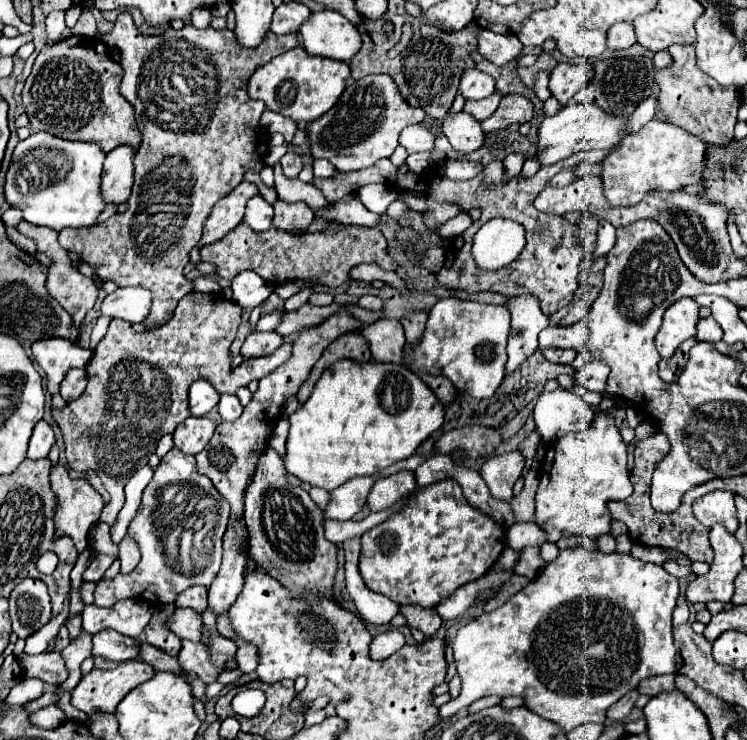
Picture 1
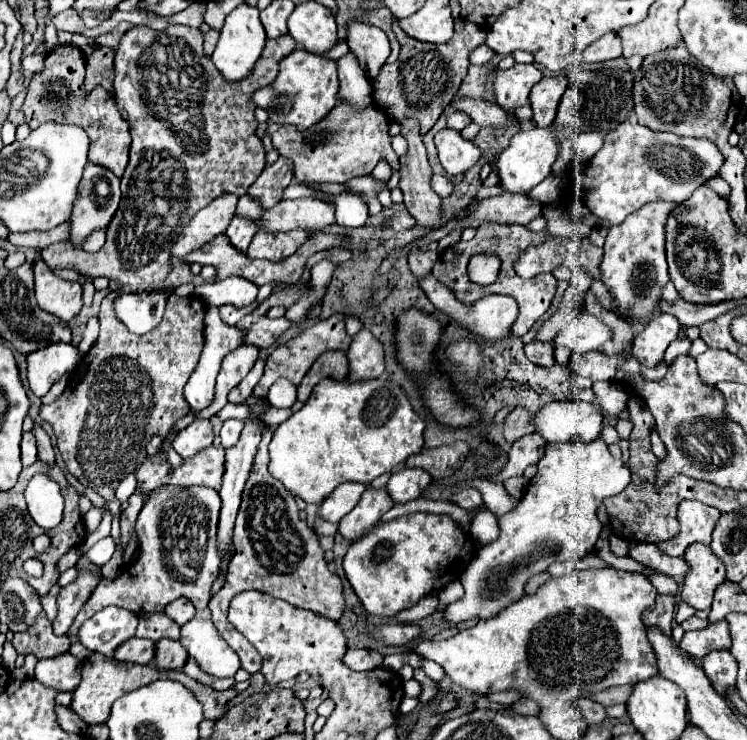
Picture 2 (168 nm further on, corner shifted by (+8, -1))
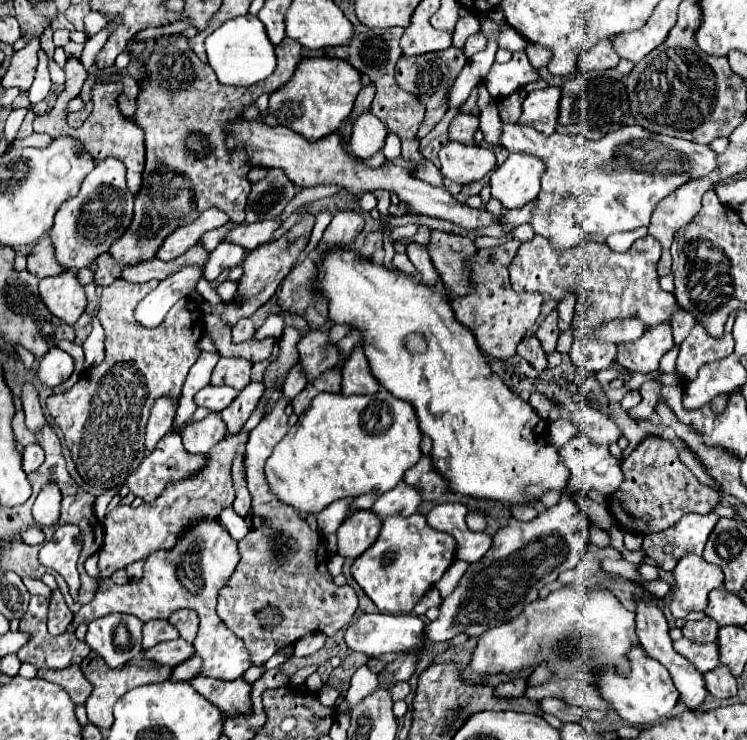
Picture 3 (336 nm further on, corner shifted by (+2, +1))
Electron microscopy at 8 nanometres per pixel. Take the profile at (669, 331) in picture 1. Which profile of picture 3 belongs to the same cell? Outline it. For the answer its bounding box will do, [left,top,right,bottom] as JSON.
[616,323,674,373]

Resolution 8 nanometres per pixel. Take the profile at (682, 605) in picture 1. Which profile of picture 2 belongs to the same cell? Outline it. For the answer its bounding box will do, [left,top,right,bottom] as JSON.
[650,575,678,595]

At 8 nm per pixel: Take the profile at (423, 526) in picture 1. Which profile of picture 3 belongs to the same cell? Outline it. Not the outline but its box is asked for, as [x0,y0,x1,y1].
[352,515,454,613]

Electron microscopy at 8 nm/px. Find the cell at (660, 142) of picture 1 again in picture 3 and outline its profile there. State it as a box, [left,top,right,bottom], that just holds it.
[502,123,716,251]

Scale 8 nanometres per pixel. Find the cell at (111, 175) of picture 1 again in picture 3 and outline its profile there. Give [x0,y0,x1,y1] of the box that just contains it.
[50,159,134,271]

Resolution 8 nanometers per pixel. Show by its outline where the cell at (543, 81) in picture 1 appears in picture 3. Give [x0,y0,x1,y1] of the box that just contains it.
[484,51,538,99]

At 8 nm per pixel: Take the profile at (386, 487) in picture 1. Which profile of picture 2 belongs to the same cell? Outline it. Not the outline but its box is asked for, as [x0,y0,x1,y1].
[338,487,394,541]

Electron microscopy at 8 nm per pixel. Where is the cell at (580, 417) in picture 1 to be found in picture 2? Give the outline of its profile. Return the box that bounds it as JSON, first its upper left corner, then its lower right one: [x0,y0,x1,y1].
[532,401,602,443]

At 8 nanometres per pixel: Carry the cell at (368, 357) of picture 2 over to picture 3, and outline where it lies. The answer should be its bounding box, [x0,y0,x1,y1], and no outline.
[342,347,380,395]

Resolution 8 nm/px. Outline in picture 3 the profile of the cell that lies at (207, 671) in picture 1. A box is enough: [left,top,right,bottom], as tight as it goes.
[192,675,252,717]

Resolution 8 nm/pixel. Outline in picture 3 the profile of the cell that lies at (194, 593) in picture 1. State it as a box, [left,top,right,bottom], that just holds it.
[168,609,198,643]

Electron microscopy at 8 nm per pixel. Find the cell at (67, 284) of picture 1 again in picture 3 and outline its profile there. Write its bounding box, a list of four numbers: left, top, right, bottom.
[40,271,88,325]

